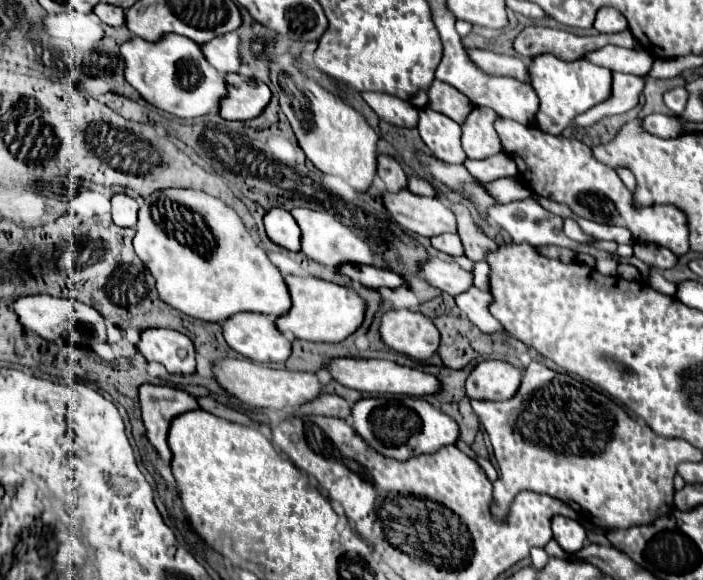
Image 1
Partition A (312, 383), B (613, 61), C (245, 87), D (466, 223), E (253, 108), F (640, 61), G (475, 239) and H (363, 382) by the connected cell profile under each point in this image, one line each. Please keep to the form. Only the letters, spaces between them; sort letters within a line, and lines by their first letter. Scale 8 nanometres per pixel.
A
B F
C E
D G
H

